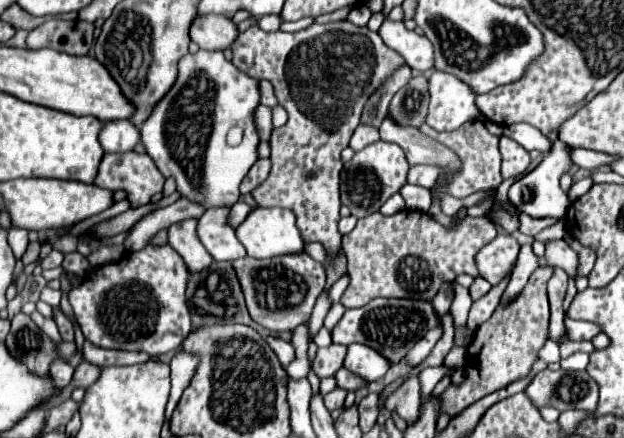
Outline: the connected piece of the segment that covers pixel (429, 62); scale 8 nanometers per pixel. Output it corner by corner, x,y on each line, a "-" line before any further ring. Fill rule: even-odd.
384,19
378,33
390,49
394,49
396,53
400,53
404,57
404,61
410,69
424,73
434,67
432,43
424,35
408,31
402,21
396,23
396,21

